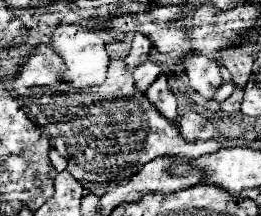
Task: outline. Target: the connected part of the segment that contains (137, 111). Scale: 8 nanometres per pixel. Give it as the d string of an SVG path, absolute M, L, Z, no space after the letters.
M111 61L107 81L85 93L63 93L23 99L27 115L49 133L51 145L67 159L67 171L85 183L117 183L133 177L147 161L165 155L198 158L220 149L219 143L209 139L189 143L181 137L177 125L157 113L145 95L133 91L131 73L123 61Z

